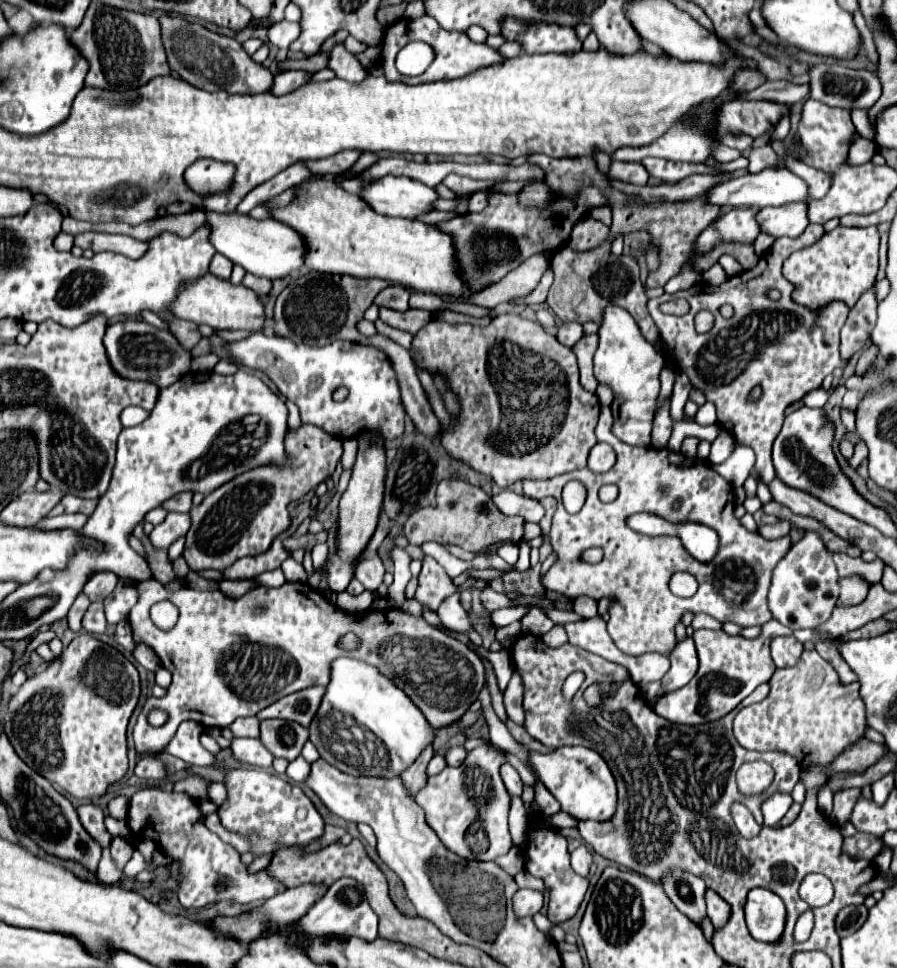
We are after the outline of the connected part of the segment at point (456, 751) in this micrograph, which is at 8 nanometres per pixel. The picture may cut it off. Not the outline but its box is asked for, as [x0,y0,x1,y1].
[446,746,466,766]

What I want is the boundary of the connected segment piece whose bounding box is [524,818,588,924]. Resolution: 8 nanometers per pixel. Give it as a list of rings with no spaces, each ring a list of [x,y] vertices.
[[[542,818],[532,822],[530,834],[528,834],[528,844],[524,848],[524,868],[536,876],[542,878],[546,884],[546,890],[550,894],[550,904],[548,904],[548,918],[558,924],[576,914],[580,908],[580,902],[584,900],[584,894],[588,890],[588,878],[582,878],[576,874],[570,866],[570,852],[568,852],[568,840],[558,834],[554,828],[544,824]]]

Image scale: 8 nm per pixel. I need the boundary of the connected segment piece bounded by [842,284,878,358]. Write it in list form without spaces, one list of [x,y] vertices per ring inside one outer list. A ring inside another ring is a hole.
[[[874,284],[860,296],[842,328],[842,358],[850,358],[858,350],[868,346],[868,334],[876,324],[876,304],[878,302]]]

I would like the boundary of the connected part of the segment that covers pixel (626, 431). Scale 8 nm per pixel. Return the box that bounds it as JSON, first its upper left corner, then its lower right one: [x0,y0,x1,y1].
[594,306,664,446]

